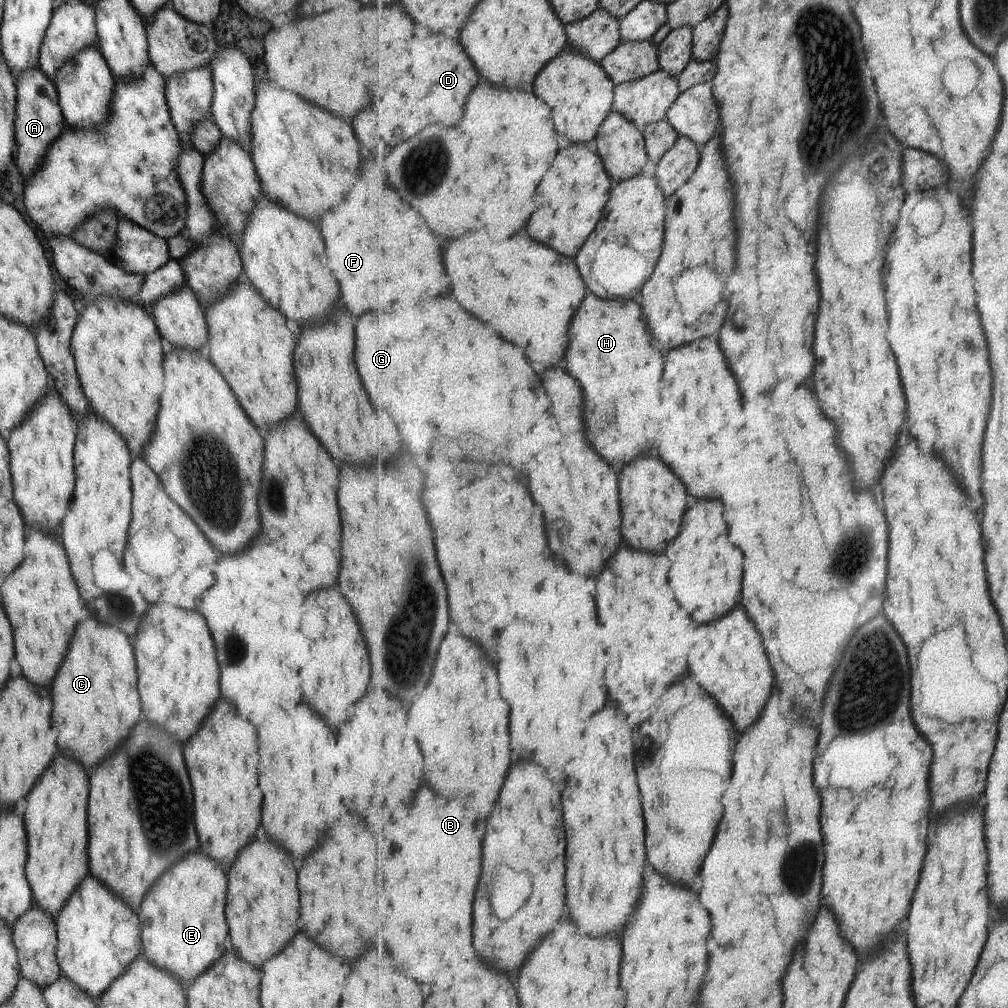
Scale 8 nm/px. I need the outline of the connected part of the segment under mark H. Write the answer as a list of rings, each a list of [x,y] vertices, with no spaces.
[[[589,294],[581,312],[577,312],[577,320],[573,320],[569,336],[573,336],[573,344],[569,344],[567,372],[577,376],[577,382],[585,390],[583,416],[587,434],[599,434],[587,436],[587,440],[597,454],[609,464],[627,464],[651,448],[659,454],[659,444],[665,436],[651,422],[651,412],[659,398],[665,358],[651,342],[641,306],[635,300],[601,300]]]

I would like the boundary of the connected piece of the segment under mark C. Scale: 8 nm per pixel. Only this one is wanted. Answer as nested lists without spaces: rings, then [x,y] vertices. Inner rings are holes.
[[[93,616],[77,624],[65,660],[51,682],[53,710],[51,732],[57,736],[57,754],[81,762],[88,771],[99,764],[141,719],[135,690],[135,662],[127,636],[117,628],[103,626]]]

